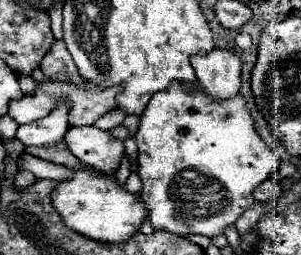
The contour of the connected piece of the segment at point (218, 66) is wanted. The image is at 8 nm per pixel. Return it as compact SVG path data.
M212 50L206 56L192 56L196 78L214 102L226 100L240 90L240 60L228 50Z

